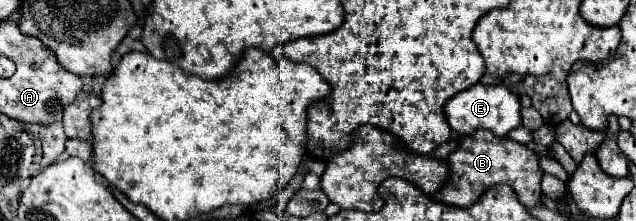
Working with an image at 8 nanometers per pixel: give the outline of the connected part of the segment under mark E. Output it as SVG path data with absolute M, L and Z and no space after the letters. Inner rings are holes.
M475 83L473 87L453 95L443 107L447 123L451 125L453 131L465 135L473 133L475 129L489 129L497 137L507 137L511 129L517 129L521 125L519 111L521 111L519 97L513 91L503 89L501 85L481 85L481 83Z

